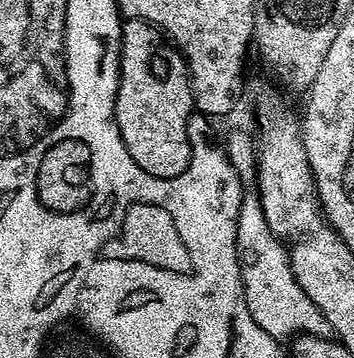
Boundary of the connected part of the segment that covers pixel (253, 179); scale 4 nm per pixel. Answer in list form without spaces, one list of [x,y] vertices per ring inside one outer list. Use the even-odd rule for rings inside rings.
[[[235,130],[227,138],[225,153],[243,185],[243,199],[237,220],[237,256],[243,277],[243,295],[249,312],[269,336],[291,340],[296,336],[323,336],[329,327],[325,316],[309,300],[293,276],[291,256],[282,238],[271,231],[259,199],[257,181],[257,155],[250,133]],[[287,338],[287,339],[286,339]]]

